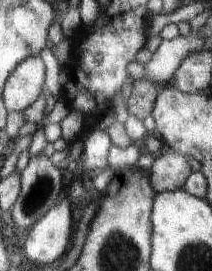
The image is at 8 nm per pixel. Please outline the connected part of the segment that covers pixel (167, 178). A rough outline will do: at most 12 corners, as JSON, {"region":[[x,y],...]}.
{"region":[[166,152],[148,173],[156,193],[183,188],[188,153]]}

